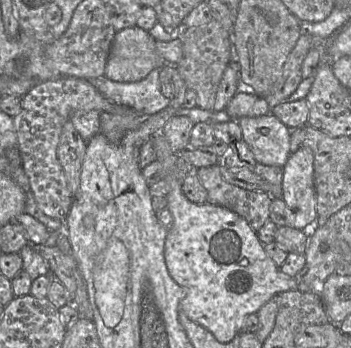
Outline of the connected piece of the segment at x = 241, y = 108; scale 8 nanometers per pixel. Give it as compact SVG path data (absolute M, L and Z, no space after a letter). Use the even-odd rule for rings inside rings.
M239 74L239 90L229 101L224 111L230 119L238 120L242 117L263 116L269 114L271 109L263 97L242 87Z

